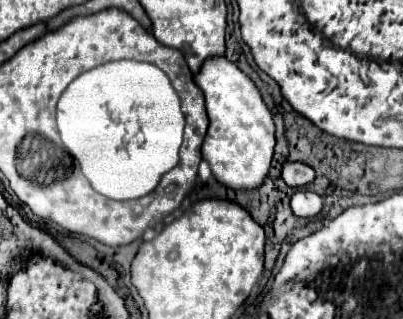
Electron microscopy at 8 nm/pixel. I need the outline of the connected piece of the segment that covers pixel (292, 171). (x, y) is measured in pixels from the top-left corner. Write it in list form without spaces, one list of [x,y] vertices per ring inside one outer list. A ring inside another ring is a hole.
[[[285,162],[281,176],[285,184],[291,188],[305,188],[315,180],[315,170],[301,162]]]

